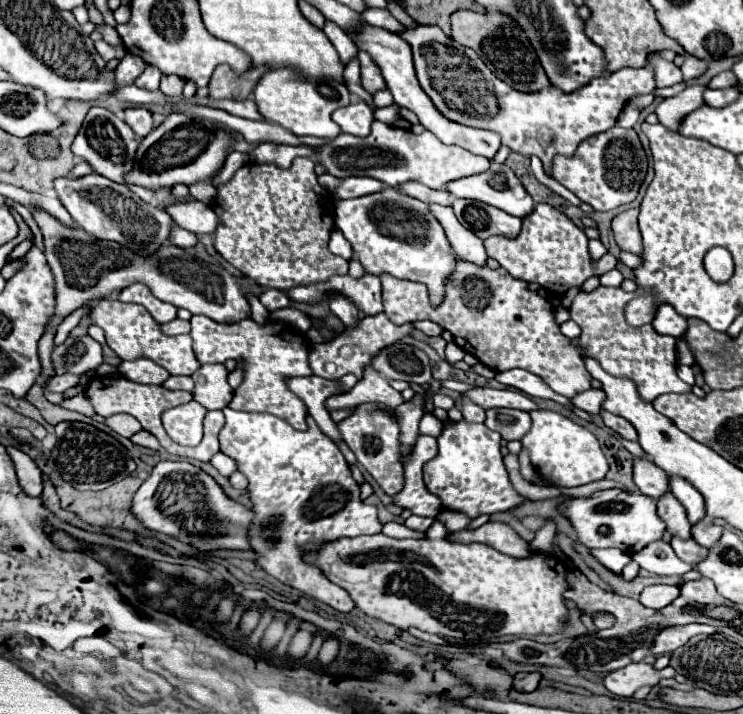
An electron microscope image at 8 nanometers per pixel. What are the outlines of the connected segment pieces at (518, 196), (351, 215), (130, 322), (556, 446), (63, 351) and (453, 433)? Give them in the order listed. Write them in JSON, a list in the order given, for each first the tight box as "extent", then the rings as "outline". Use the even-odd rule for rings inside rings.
[{"extent":[448,162,534,218],"outline":[[[492,162],[488,172],[464,180],[454,180],[448,188],[456,198],[468,198],[496,206],[516,218],[526,218],[534,212],[532,196],[522,188],[516,174],[506,166]]]},{"extent":[334,188,456,308],"outline":[[[384,188],[370,196],[338,200],[334,220],[366,272],[374,276],[392,274],[394,278],[420,282],[428,288],[430,304],[434,308],[442,304],[444,286],[454,272],[456,256],[444,228],[432,216],[428,204],[410,198],[396,188]]]},{"extent":[90,300,200,376],"outline":[[[100,300],[90,314],[94,325],[100,326],[106,334],[106,344],[122,358],[150,358],[152,362],[166,368],[172,376],[192,376],[200,362],[192,352],[190,336],[166,336],[160,332],[160,324],[140,306],[140,304],[124,304],[120,300]]]},{"extent":[522,410,608,488],"outline":[[[538,410],[538,412],[532,412],[530,416],[532,416],[532,428],[522,438],[522,446],[528,448],[532,466],[544,480],[562,488],[572,488],[572,486],[604,480],[608,472],[608,462],[592,432],[588,432],[586,428],[574,424],[572,420],[556,412]]]},{"extent":[52,334,102,374],"outline":[[[88,334],[82,338],[68,338],[62,346],[54,348],[52,360],[56,374],[84,374],[102,364],[102,348]]]},{"extent":[424,420,524,518],"outline":[[[466,420],[450,422],[442,428],[438,440],[438,454],[424,464],[424,484],[428,492],[442,500],[446,510],[464,512],[468,518],[478,518],[480,514],[508,512],[524,502],[510,480],[502,464],[500,434],[488,430],[484,424],[470,424]]]}]

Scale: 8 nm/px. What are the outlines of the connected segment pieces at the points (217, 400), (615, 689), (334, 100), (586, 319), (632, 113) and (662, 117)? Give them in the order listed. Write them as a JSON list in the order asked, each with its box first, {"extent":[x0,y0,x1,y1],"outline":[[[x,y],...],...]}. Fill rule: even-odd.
[{"extent":[192,364,232,410],"outline":[[[204,364],[192,380],[196,380],[196,386],[192,390],[192,396],[198,404],[202,404],[206,410],[222,410],[232,400],[232,388],[226,382],[228,372],[224,364]]]},{"extent":[604,664,676,698],"outline":[[[628,664],[622,670],[604,676],[604,686],[620,698],[630,698],[642,686],[656,686],[663,678],[673,678],[676,671],[670,665],[662,670],[654,670],[650,664]]]},{"extent":[252,68,350,140],"outline":[[[274,68],[266,72],[258,80],[252,98],[266,122],[280,124],[296,136],[318,136],[328,140],[342,132],[338,124],[332,122],[332,112],[350,104],[350,92],[342,82],[334,78],[302,78],[298,70],[294,72],[294,68]]]},{"extent":[570,286,692,402],"outline":[[[598,286],[590,294],[580,290],[572,302],[570,316],[582,328],[582,336],[580,340],[572,344],[582,354],[594,356],[608,374],[614,374],[614,376],[620,374],[634,380],[640,390],[640,396],[646,402],[652,402],[656,400],[656,396],[668,394],[668,392],[676,392],[676,394],[690,392],[692,386],[684,384],[676,376],[676,338],[658,334],[652,328],[652,324],[646,324],[642,328],[632,328],[626,324],[624,306],[632,298],[634,294],[632,292],[628,294],[622,288]]]},{"extent":[618,104,638,128],"outline":[[[626,104],[626,108],[622,108],[622,112],[620,112],[620,116],[618,116],[618,126],[622,126],[622,128],[632,128],[634,124],[636,124],[636,120],[638,120],[638,110],[632,106],[632,104]]]},{"extent":[656,86,704,132],"outline":[[[690,86],[690,88],[682,90],[678,96],[662,100],[660,106],[656,108],[656,116],[658,116],[660,124],[672,132],[678,132],[682,120],[704,104],[702,92],[704,92],[704,86]]]}]

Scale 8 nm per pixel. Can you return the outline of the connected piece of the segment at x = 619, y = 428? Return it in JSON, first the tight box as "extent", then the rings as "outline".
{"extent":[600,410,638,440],"outline":[[[602,410],[600,416],[602,416],[602,422],[604,422],[608,428],[612,428],[614,432],[618,432],[622,438],[626,438],[626,440],[638,440],[634,428],[630,428],[630,424],[626,424],[626,420],[622,420],[620,416],[614,416],[614,414],[606,412],[606,410]]]}

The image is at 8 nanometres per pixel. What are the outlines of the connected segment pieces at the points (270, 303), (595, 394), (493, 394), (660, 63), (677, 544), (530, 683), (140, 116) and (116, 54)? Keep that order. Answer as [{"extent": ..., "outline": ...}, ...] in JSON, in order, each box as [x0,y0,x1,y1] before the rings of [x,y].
[{"extent":[259,289,289,312],"outline":[[[265,289],[259,300],[270,312],[289,306],[289,298],[286,294],[276,289]]]},{"extent":[570,390,606,414],"outline":[[[586,390],[586,392],[580,392],[580,394],[576,394],[574,398],[570,398],[570,402],[576,406],[576,408],[580,408],[580,410],[584,410],[584,412],[588,412],[588,414],[598,414],[600,410],[602,410],[602,400],[604,400],[606,396],[604,396],[604,392],[602,390]]]},{"extent":[466,388,538,412],"outline":[[[474,388],[466,392],[470,400],[480,404],[484,410],[488,408],[514,408],[522,412],[532,412],[538,410],[536,402],[532,402],[528,396],[516,390],[492,390],[492,388]]]},{"extent":[650,54,682,88],"outline":[[[650,54],[650,56],[652,56],[652,70],[656,74],[658,88],[666,88],[666,86],[674,86],[682,82],[682,72],[674,62],[666,62],[658,58],[656,54]]]},{"extent":[670,536,708,564],"outline":[[[672,536],[672,540],[670,540],[670,546],[674,548],[674,552],[682,558],[682,560],[686,560],[688,564],[698,564],[698,560],[702,560],[702,556],[706,556],[706,552],[708,552],[708,548],[704,548],[704,546],[700,546],[694,538],[678,538],[678,536]]]},{"extent":[514,672,542,692],"outline":[[[520,672],[514,676],[514,688],[522,692],[532,692],[538,688],[540,680],[542,680],[540,672]]]},{"extent":[124,108,152,138],"outline":[[[126,108],[124,110],[124,122],[136,132],[136,136],[144,138],[150,134],[152,126],[152,114],[146,108]]]},{"extent":[96,40,126,60],"outline":[[[98,40],[96,42],[96,50],[98,50],[98,54],[104,58],[104,60],[114,60],[114,58],[122,58],[124,54],[126,54],[126,48],[120,44],[120,46],[110,46],[108,42],[104,42],[104,40]]]}]

